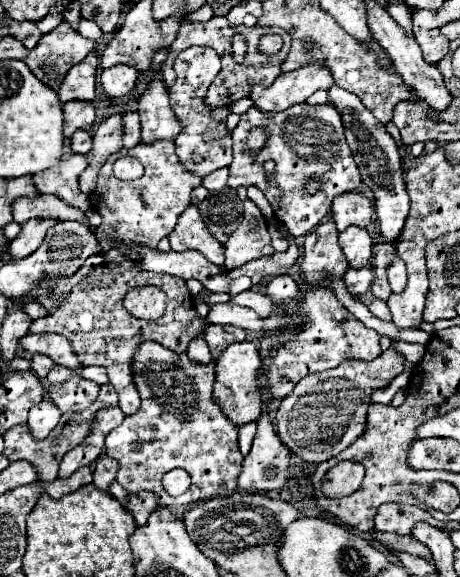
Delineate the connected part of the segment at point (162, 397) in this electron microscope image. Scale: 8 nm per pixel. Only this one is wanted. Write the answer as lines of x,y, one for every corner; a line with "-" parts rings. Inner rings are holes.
140,342
132,358
132,376
142,398
142,406
138,412
124,416
122,424
106,438
106,454
120,464
116,482
130,494
136,490
148,490
156,496
158,506
168,508
190,508
208,498
236,492
236,480
244,456
238,450
238,426
232,426
232,422
220,414
220,408
210,398
214,386
214,362
196,364
186,354
176,354
158,342
-
174,468
184,468
192,478
188,492
178,498
168,496
162,488
162,476

